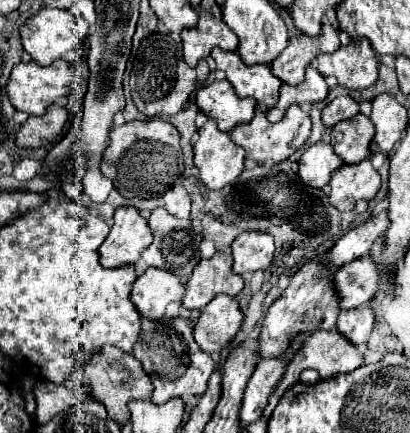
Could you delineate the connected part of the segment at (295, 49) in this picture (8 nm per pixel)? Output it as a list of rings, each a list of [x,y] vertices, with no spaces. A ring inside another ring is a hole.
[[[323,20],[323,32],[317,38],[311,36],[295,36],[289,40],[289,46],[279,54],[279,58],[271,64],[273,74],[281,78],[285,84],[301,84],[305,68],[311,64],[311,60],[321,52],[333,52],[339,48],[339,32],[331,26],[331,22]]]

